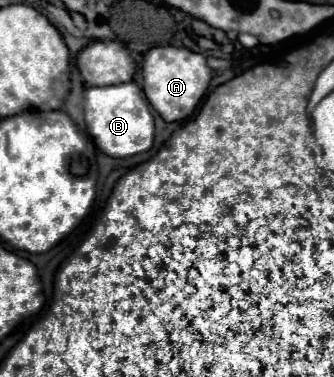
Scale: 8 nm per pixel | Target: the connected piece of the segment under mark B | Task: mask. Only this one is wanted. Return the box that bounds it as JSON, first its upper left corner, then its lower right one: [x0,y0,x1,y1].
[84,82,154,158]

